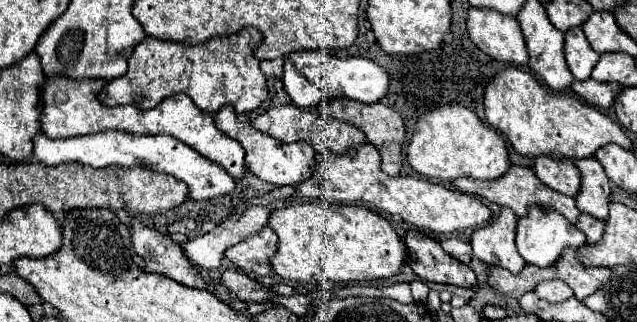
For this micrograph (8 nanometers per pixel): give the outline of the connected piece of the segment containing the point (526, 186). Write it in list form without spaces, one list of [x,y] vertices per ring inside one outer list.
[[[510,166],[508,174],[504,178],[498,178],[498,180],[492,180],[492,182],[476,182],[474,178],[460,178],[456,182],[452,182],[460,192],[464,194],[472,194],[472,196],[480,196],[480,198],[486,198],[488,202],[494,202],[498,206],[508,206],[514,210],[516,216],[526,216],[530,212],[532,206],[542,206],[542,208],[548,208],[548,210],[556,210],[560,212],[564,218],[568,218],[572,224],[578,222],[580,218],[580,210],[576,208],[576,202],[574,198],[570,196],[564,196],[548,186],[544,186],[536,174],[530,170],[530,168],[524,168],[524,166]]]

